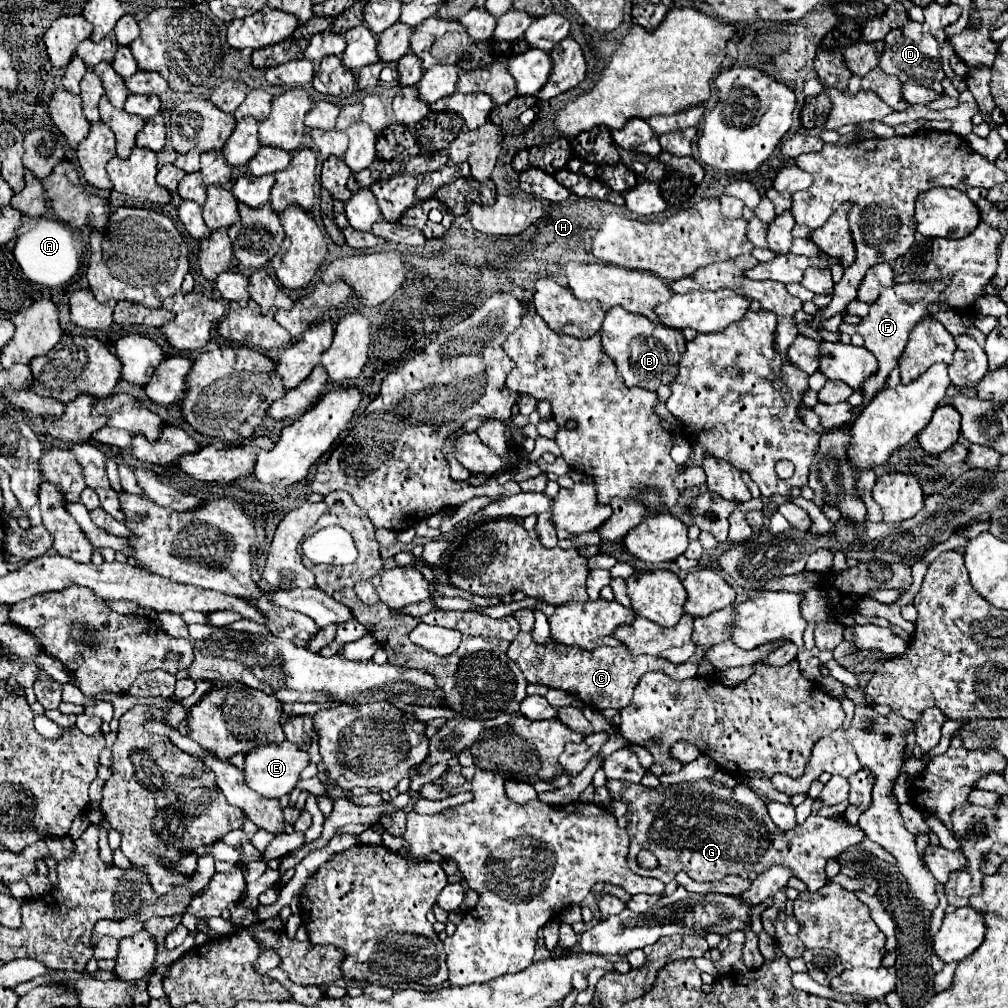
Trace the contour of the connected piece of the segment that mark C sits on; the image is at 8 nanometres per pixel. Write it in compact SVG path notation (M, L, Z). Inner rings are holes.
M532 628L528 632L520 630L518 634L518 642L511 643L507 649L507 655L516 660L516 664L520 666L520 670L524 672L526 680L530 684L544 684L548 688L560 688L564 692L570 692L572 696L576 696L580 702L584 702L586 706L604 710L604 708L614 708L614 710L622 710L624 706L630 704L632 700L632 690L638 684L638 680L648 672L648 670L660 670L672 678L694 678L698 674L698 662L684 662L684 664L672 664L670 660L664 660L660 656L634 656L632 652L628 652L626 646L616 646L616 648L594 648L590 650L582 650L576 646L564 646L564 644L556 644L556 640L550 636L546 644L536 644L532 640Z

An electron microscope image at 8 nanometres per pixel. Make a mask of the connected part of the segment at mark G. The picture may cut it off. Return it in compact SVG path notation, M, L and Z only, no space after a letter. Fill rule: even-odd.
M608 780L606 786L614 800L622 800L628 806L626 832L630 836L630 854L636 858L642 850L650 850L660 862L652 870L642 868L638 860L628 866L640 876L652 876L666 884L674 880L680 870L696 882L714 882L730 874L762 874L770 866L782 864L792 868L794 876L800 878L808 890L816 892L826 882L826 862L866 838L858 824L844 824L840 818L818 814L812 814L804 824L782 832L772 824L764 800L744 784L726 788L710 784L708 780L696 780L646 788L624 780Z

